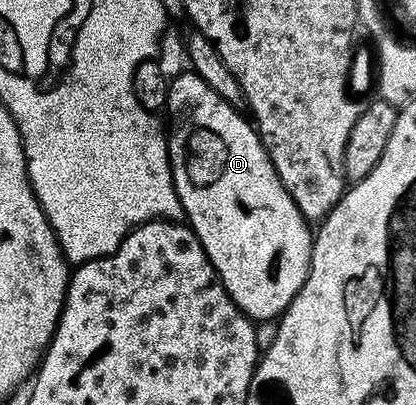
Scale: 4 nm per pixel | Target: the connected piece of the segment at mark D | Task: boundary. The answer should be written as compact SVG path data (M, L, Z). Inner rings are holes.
M194 72L186 73L179 74L176 78L174 75L170 79L171 87L169 88L169 96L165 107L166 113L171 113L172 126L169 126L169 133L167 134L167 155L171 161L171 175L175 181L175 191L181 200L183 212L191 231L201 240L201 244L205 248L205 256L209 256L209 260L213 264L225 292L229 292L233 304L237 304L239 311L256 323L270 322L278 319L287 311L289 304L305 284L307 273L311 270L312 227L307 219L303 217L303 213L297 208L293 196L289 196L285 184L281 184L281 176L277 176L277 168L273 168L273 160L269 160L267 149L263 147L263 142L259 138L258 129L246 117L243 119L235 111L238 109L232 103L225 101L221 96L217 96L217 92L213 92L213 88L209 88L209 84L205 84L205 80L201 80L201 76L197 76Z

